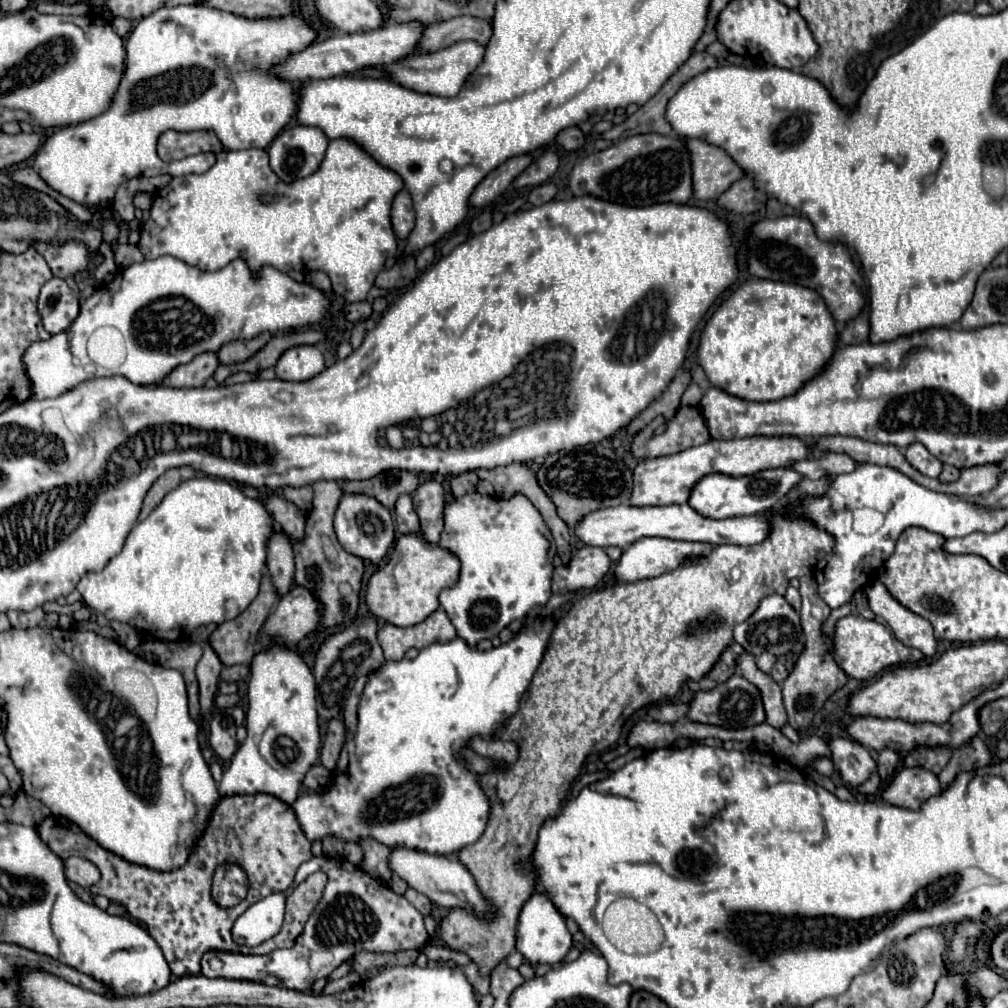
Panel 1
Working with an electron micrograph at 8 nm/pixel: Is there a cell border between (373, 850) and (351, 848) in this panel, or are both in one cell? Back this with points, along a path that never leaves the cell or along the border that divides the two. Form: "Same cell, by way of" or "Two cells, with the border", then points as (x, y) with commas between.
Two cells, with the border (359, 843), (360, 848), (363, 852), (363, 860), (361, 861), (361, 864), (359, 866)

